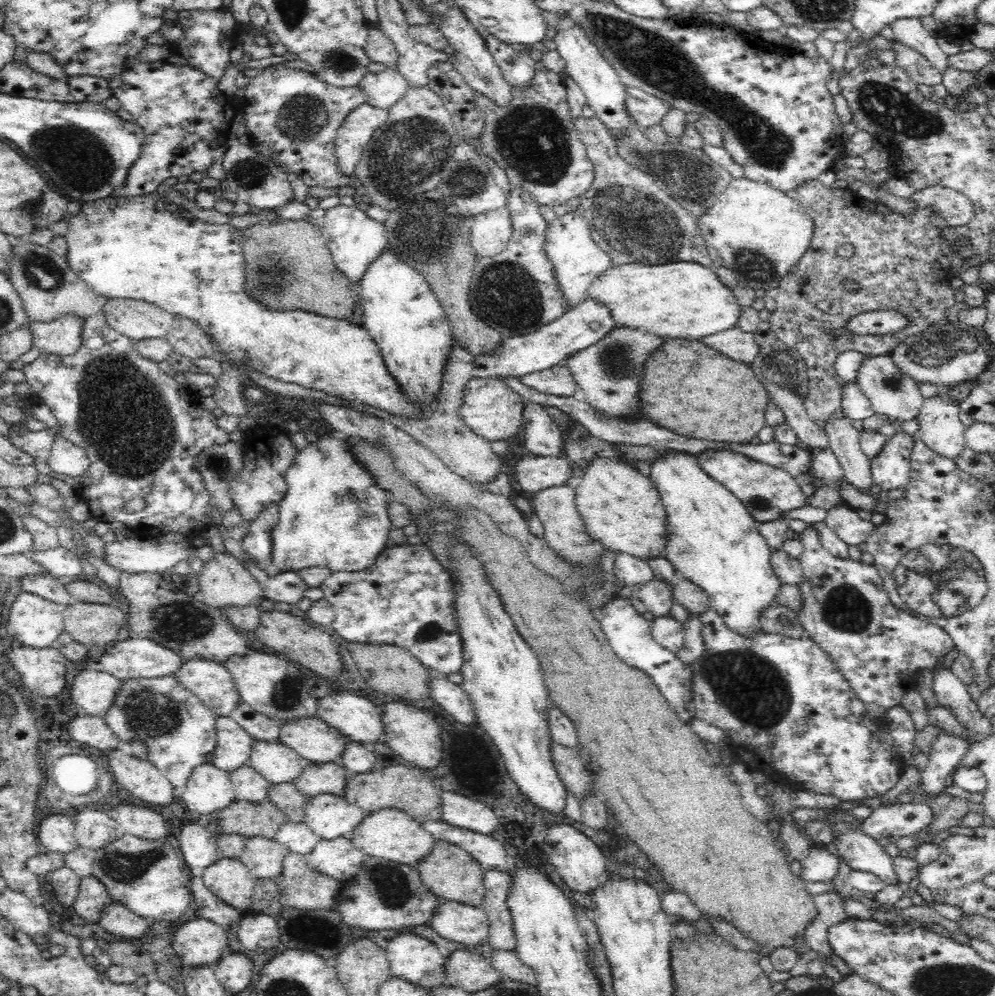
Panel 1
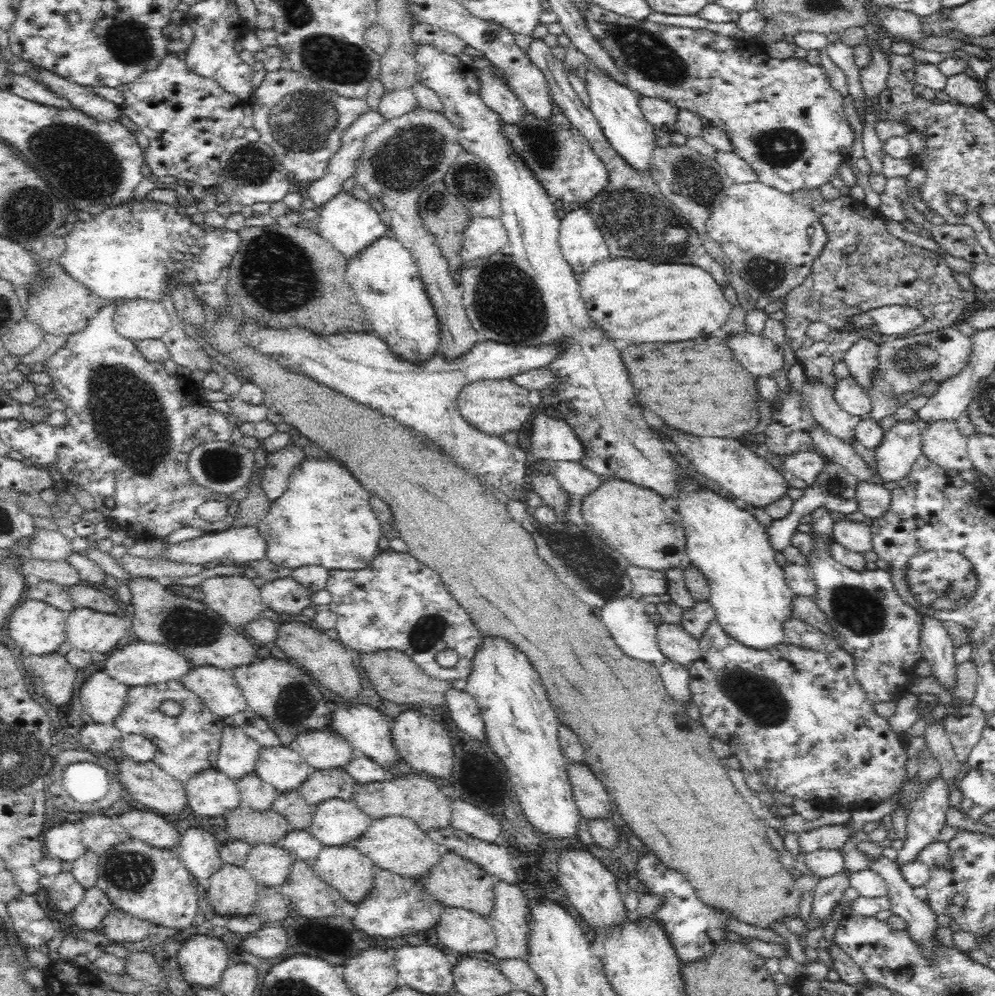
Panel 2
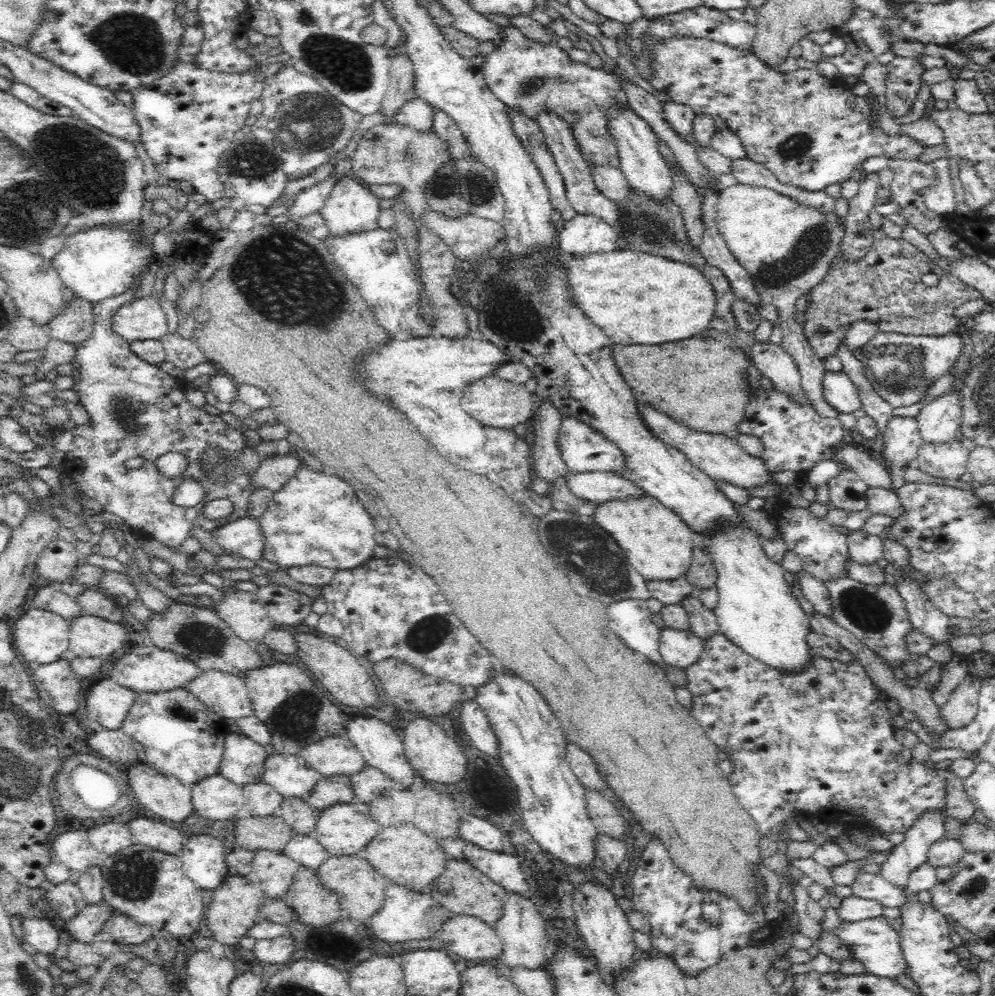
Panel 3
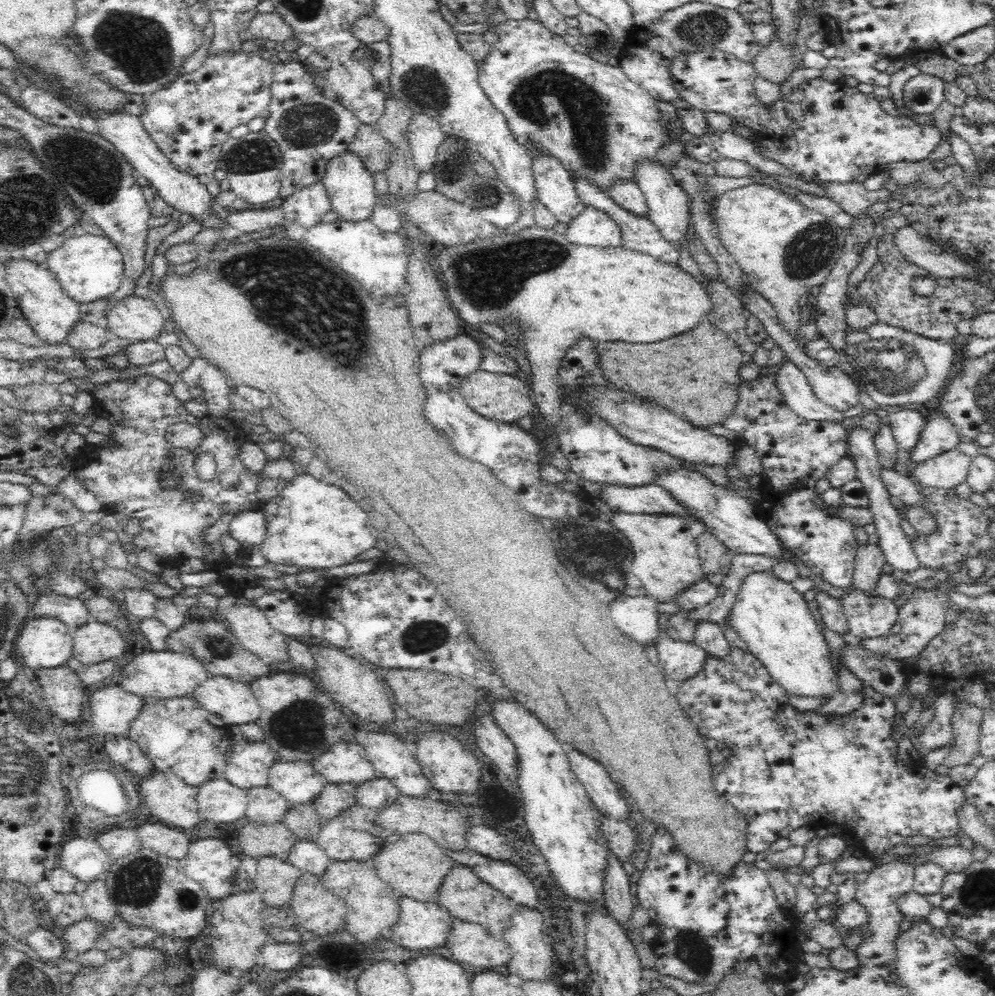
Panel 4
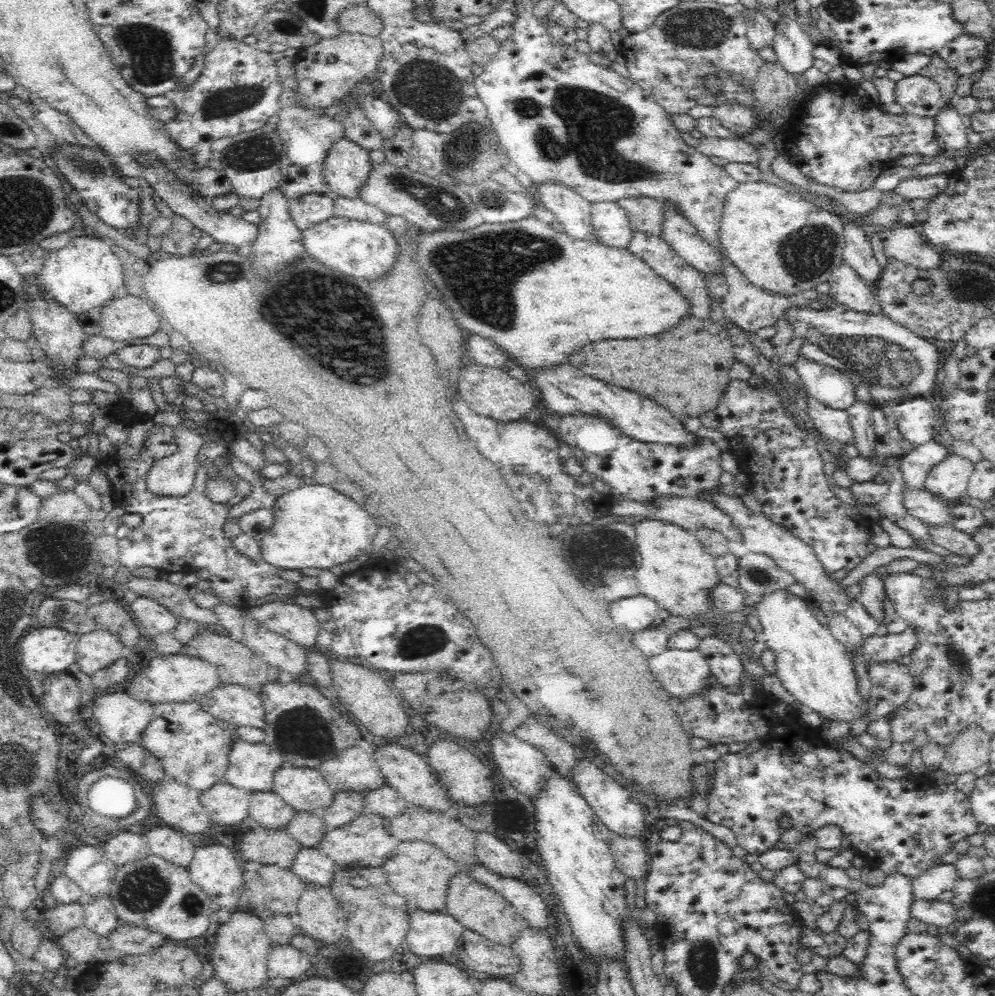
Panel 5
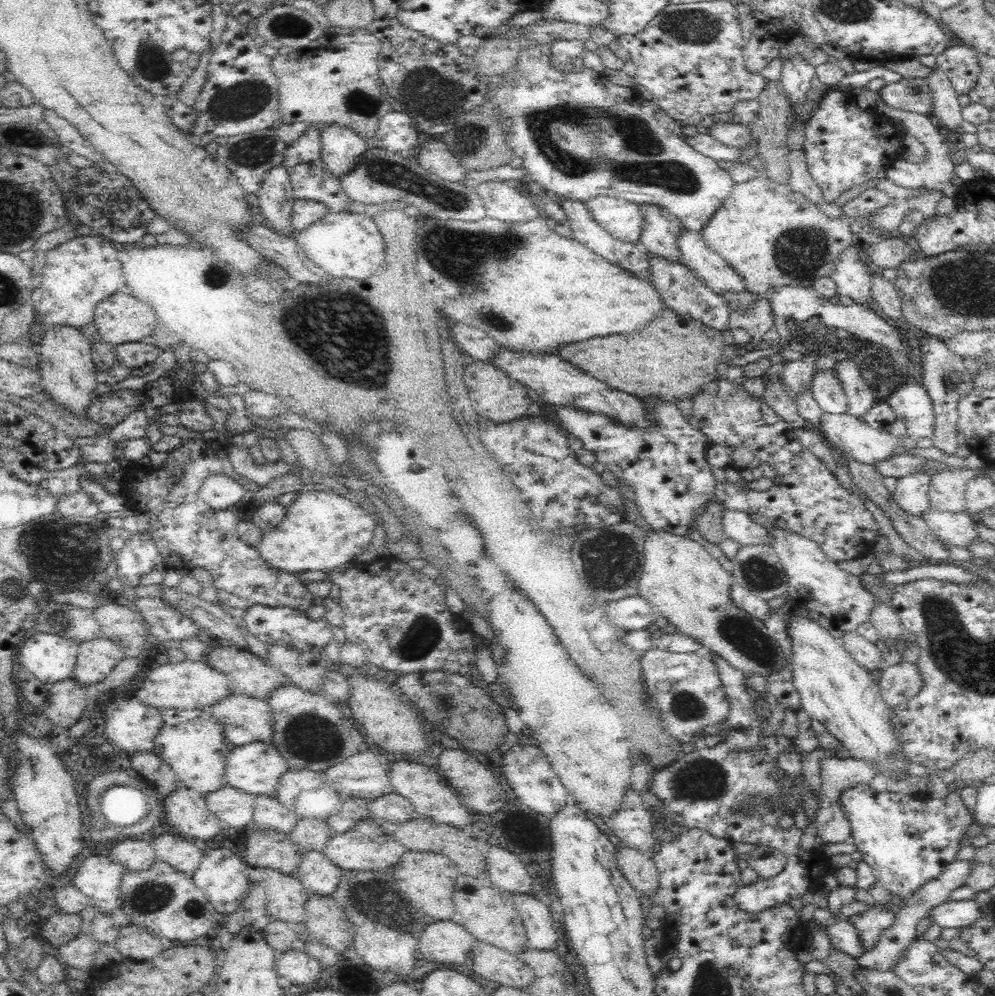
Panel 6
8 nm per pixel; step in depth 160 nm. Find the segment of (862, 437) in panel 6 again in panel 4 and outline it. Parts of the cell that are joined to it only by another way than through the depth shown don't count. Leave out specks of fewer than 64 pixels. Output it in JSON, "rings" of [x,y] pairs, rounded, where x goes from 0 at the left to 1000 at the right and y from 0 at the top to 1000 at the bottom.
{"rings":[[[796,362],[779,366],[778,377],[782,391],[788,395],[788,402],[808,422],[830,422],[847,424],[848,413],[842,413],[828,406],[816,392],[810,377]]]}

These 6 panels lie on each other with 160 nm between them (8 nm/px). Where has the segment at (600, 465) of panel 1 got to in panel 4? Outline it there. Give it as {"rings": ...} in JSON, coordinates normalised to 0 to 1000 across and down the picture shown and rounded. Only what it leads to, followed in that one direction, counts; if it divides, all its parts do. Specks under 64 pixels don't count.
{"rings":[[[615,513],[609,521],[631,540],[636,554],[636,564],[634,565],[635,575],[644,582],[644,587],[660,605],[675,604],[681,594],[693,590],[702,582],[710,581],[711,578],[707,574],[706,562],[703,558],[697,536],[693,534],[693,526],[687,520],[675,517],[631,516]]]}

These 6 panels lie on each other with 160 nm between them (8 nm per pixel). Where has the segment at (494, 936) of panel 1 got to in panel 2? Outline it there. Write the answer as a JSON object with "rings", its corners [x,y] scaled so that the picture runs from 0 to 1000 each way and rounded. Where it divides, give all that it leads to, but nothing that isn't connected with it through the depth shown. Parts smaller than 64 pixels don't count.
{"rings":[[[502,884],[496,890],[496,912],[487,922],[495,930],[498,937],[498,950],[493,956],[501,964],[531,964],[531,938],[533,938],[533,929],[531,929],[531,911],[532,904],[527,900],[527,896],[519,888],[511,888]]]}

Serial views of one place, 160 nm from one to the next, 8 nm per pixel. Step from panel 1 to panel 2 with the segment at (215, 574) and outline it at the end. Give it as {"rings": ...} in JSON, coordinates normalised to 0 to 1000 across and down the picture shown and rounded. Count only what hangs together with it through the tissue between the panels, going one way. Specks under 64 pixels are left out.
{"rings":[[[245,577],[207,580],[199,590],[205,606],[241,636],[246,634],[245,627],[261,620],[267,612],[262,592]]]}

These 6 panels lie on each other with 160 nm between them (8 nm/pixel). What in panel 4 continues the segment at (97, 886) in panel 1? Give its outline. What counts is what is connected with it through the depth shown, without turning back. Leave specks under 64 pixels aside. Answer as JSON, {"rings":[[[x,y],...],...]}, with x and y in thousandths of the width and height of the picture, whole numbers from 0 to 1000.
{"rings":[[[84,922],[74,928],[65,930],[60,936],[60,941],[66,946],[68,954],[74,956],[88,956],[95,952],[96,944],[106,934],[104,928]]]}

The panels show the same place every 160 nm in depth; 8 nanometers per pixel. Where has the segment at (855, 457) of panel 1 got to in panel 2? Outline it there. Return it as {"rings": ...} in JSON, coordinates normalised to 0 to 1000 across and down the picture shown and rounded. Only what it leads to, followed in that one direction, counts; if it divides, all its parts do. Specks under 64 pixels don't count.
{"rings":[[[809,377],[809,383],[805,388],[805,402],[814,411],[822,427],[828,429],[834,437],[855,447],[864,418],[846,412],[837,398],[828,400],[820,396],[837,396],[837,392],[834,388],[820,381],[816,383]]]}

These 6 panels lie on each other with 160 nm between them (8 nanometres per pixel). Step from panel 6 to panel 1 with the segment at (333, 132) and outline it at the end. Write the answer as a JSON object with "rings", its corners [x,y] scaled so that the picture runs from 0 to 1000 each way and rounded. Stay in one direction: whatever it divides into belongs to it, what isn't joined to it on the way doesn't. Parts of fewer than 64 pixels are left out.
{"rings":[[[340,205],[327,211],[327,216],[321,222],[323,233],[329,240],[329,246],[334,254],[334,259],[342,274],[348,276],[352,286],[356,286],[359,295],[362,295],[361,281],[364,279],[369,267],[390,247],[390,236],[385,224],[374,221],[368,212],[360,208]]]}

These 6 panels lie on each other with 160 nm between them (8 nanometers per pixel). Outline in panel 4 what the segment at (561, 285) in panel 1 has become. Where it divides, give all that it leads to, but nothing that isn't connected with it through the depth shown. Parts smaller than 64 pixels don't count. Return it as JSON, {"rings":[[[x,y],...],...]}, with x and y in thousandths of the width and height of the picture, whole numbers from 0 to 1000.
{"rings":[[[589,208],[577,221],[571,225],[569,240],[579,246],[598,248],[625,247],[625,232],[623,226],[613,218],[613,215]]]}

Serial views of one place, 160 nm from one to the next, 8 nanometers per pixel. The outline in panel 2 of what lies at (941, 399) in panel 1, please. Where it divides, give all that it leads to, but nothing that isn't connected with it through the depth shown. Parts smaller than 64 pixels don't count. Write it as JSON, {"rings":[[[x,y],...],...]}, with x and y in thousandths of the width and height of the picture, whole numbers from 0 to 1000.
{"rings":[[[939,422],[927,428],[927,455],[949,472],[978,470],[972,451],[973,439],[963,432],[961,424]]]}

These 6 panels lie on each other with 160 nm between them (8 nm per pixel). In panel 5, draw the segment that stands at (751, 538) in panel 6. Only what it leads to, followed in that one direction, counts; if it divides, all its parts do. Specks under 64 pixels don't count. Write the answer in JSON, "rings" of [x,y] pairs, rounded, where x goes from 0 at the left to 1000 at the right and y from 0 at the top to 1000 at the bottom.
{"rings":[[[662,499],[655,505],[641,505],[633,501],[625,502],[615,501],[615,513],[620,518],[648,518],[656,522],[661,522],[670,526],[677,526],[691,534],[702,534],[706,530],[714,530],[715,532],[724,534],[732,543],[747,544],[747,535],[738,526],[737,521],[732,519],[726,512],[717,508],[715,504],[705,503],[704,501],[687,500],[687,499]]]}

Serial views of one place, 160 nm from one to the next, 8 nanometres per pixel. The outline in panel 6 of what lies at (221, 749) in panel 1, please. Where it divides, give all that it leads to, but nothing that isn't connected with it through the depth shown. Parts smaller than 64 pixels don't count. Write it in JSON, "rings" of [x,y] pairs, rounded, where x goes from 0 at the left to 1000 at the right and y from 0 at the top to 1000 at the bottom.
{"rings":[[[257,744],[245,749],[233,750],[226,768],[226,788],[256,799],[277,800],[281,779],[289,774],[289,767],[273,747],[261,747]]]}

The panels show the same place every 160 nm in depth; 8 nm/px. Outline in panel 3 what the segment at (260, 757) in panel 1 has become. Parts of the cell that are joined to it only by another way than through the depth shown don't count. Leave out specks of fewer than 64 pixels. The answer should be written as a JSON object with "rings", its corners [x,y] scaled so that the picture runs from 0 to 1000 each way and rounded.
{"rings":[[[270,757],[265,767],[262,783],[274,789],[279,797],[287,801],[306,801],[318,789],[325,779],[309,768],[308,762],[301,757]]]}

